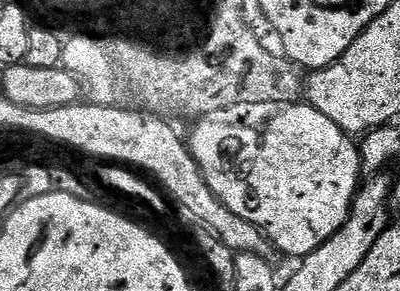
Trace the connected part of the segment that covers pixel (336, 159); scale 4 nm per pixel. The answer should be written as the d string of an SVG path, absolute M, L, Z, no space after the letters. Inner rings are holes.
M240 101L197 120L193 124L196 126L192 129L192 138L189 136L186 144L218 200L226 203L234 215L246 219L246 223L254 223L279 252L281 249L286 256L299 259L322 247L322 243L346 223L356 190L362 184L360 150L357 142L342 132L338 123L330 123L330 119L314 106L292 103L280 110L264 133L259 133L251 127L264 124L271 117L273 108L269 104Z

